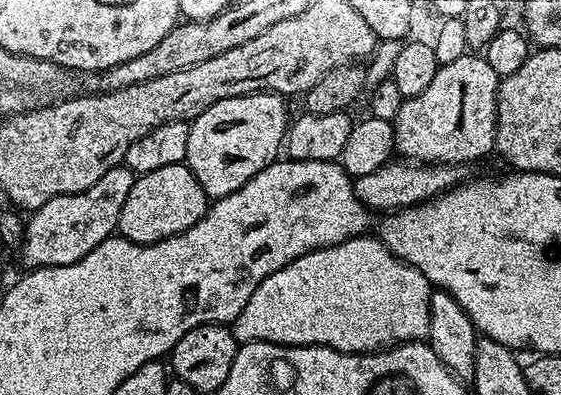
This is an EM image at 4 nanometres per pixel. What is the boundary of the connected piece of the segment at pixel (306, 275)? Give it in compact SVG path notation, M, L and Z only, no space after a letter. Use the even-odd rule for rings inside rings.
M357 237L348 239L333 247L324 247L321 251L311 251L302 257L298 257L290 265L278 269L278 273L270 273L258 289L254 289L254 297L246 301L246 309L238 313L235 323L231 324L232 335L241 343L277 343L283 347L329 347L335 351L345 351L351 355L362 355L381 349L387 349L397 343L415 343L427 340L430 329L430 297L433 293L433 286L428 278L418 269L408 266L396 255L391 255L387 247L376 237Z

